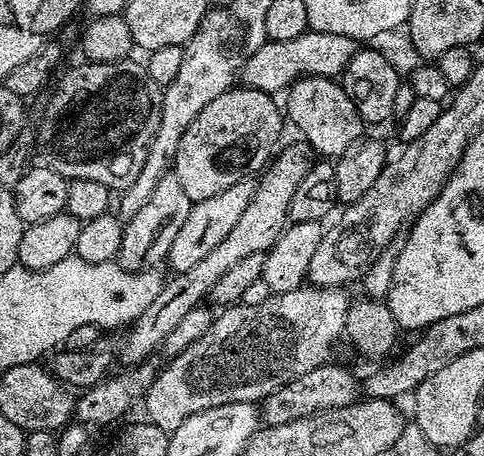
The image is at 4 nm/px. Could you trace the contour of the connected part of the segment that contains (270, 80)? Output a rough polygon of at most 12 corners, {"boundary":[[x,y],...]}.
{"boundary":[[311,29],[266,41],[238,79],[275,96],[297,79],[343,76],[358,50]]}

